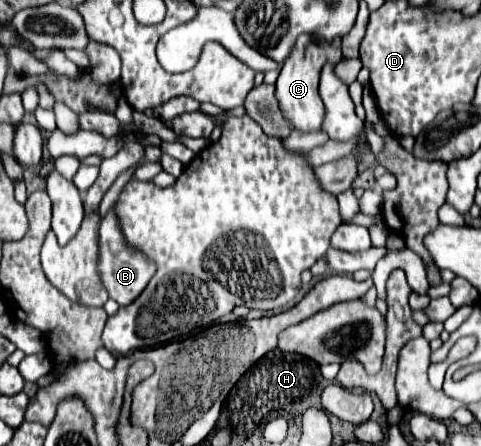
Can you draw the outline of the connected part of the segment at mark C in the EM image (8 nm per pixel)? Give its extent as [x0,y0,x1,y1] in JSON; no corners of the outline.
[277,35,341,133]

